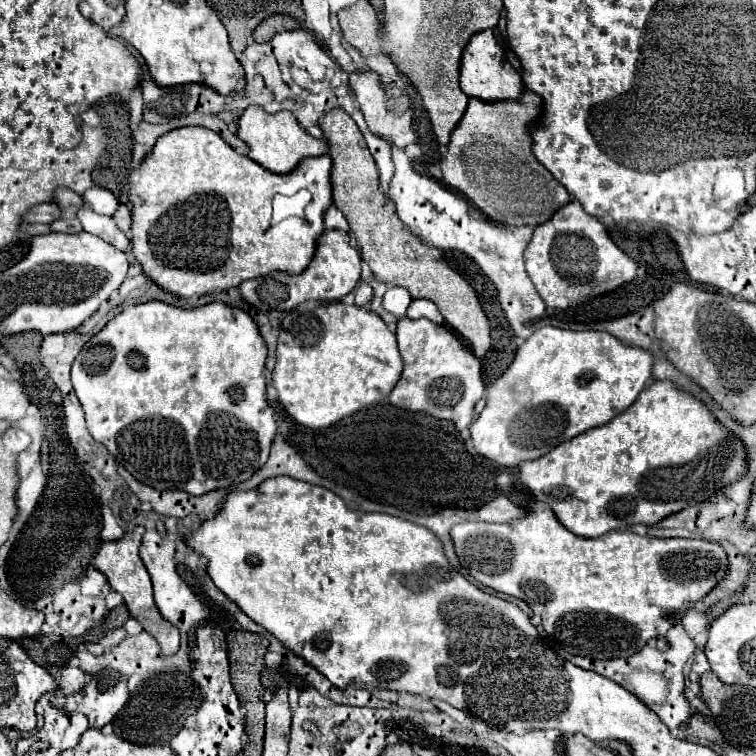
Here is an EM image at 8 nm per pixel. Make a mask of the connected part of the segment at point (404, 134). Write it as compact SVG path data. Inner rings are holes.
M359 72L359 74L351 74L349 76L349 86L359 102L359 108L365 116L367 128L379 136L381 140L397 146L397 148L405 148L409 142L415 140L415 132L413 132L413 112L411 112L411 104L403 104L397 100L389 100L389 90L383 86L383 82L379 80L379 76L375 72Z

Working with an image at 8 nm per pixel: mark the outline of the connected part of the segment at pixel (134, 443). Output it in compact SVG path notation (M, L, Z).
M145 302L145 304L127 306L83 346L83 350L73 362L71 380L73 380L75 394L79 396L81 406L85 410L87 428L91 436L97 442L105 444L107 450L115 456L115 460L121 466L125 466L139 482L147 482L147 486L155 486L155 490L183 490L201 496L211 490L229 488L249 480L269 458L269 450L279 432L277 432L277 422L273 418L273 408L269 406L265 396L265 380L263 380L265 358L267 358L267 346L257 330L257 324L247 312L239 308L231 308L221 302L211 302L201 308L183 310L177 306L169 306L165 302Z

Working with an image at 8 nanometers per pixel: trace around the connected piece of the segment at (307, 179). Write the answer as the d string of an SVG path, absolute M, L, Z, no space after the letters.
M201 126L175 128L157 140L153 150L127 178L133 258L141 264L147 278L181 298L223 292L271 272L299 274L313 258L321 234L321 218L331 206L331 164L329 154L309 156L289 174L275 174L255 160L237 154L213 130Z

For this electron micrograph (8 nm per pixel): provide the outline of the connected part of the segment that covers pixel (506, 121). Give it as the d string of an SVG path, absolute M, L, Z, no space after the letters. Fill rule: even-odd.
M529 90L519 102L493 102L491 106L487 102L469 102L441 160L443 182L463 192L483 214L499 224L537 226L547 222L573 198L531 152L531 130L541 112L543 100Z

